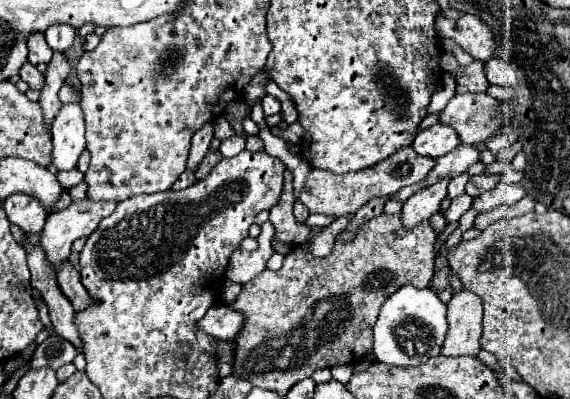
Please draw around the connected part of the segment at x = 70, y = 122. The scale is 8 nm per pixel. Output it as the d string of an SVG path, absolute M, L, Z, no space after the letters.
M80 83L72 85L76 93L74 103L64 103L54 117L52 123L52 141L54 141L54 151L52 151L52 165L58 171L68 171L76 167L76 161L80 153L86 149L86 139L84 139L84 115L80 107Z

